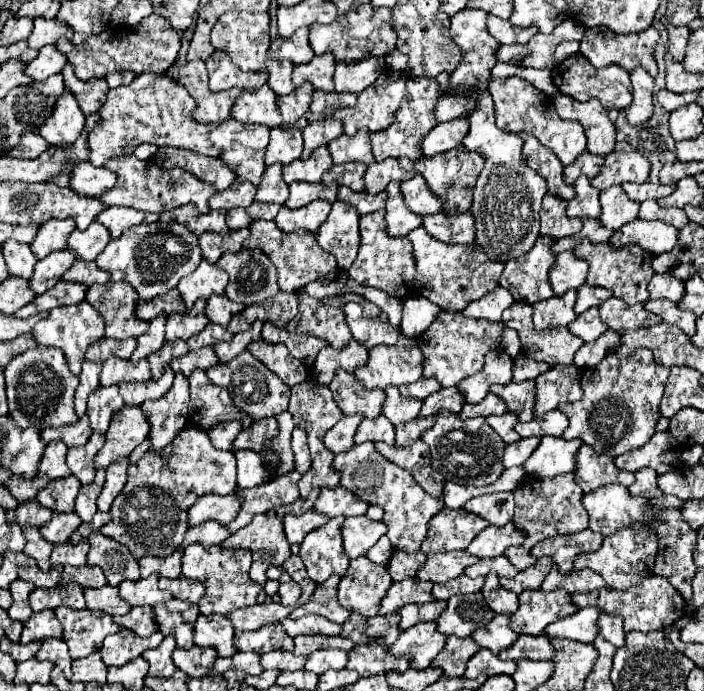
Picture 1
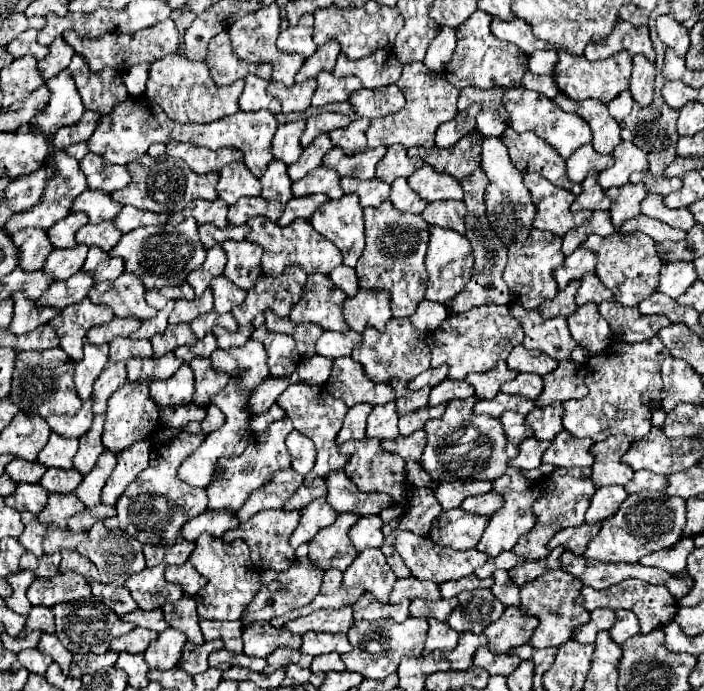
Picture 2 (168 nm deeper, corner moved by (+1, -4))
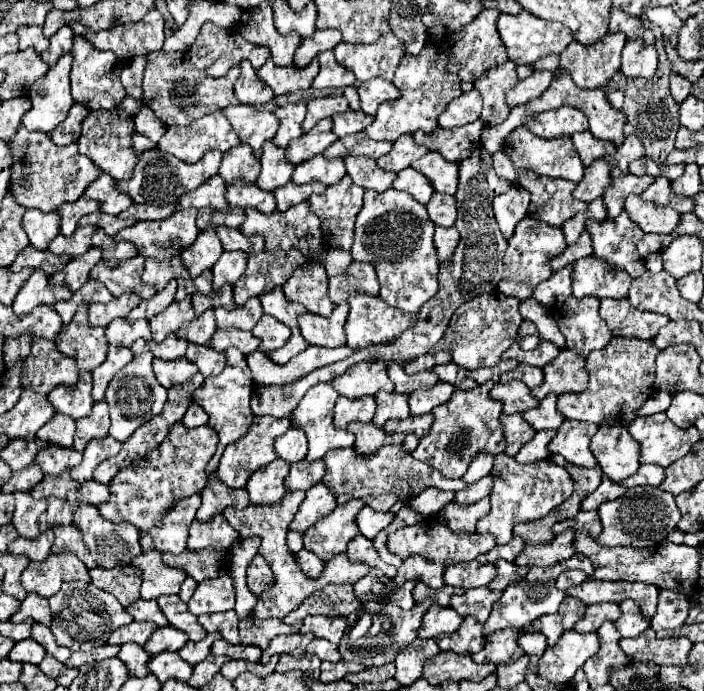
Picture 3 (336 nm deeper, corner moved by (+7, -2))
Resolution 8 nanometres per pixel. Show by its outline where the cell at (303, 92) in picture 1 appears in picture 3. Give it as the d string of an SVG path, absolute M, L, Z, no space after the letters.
M268 60L260 70L258 76L264 84L268 84L274 90L274 96L290 94L296 90L308 90L312 86L314 76L318 74L318 60L312 60L306 68L294 68L294 66L276 66L272 60Z

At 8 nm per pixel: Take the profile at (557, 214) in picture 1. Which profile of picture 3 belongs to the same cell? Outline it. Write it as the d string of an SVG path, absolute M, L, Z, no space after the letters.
M496 152L494 156L494 170L500 178L512 182L512 184L520 184L522 188L526 188L530 194L532 194L532 204L528 206L528 214L530 216L536 216L536 220L542 220L546 222L548 226L562 226L568 218L572 218L574 214L578 214L580 210L588 208L586 202L580 202L576 198L572 198L572 190L576 188L576 184L568 182L568 180L554 180L554 178L548 178L548 176L538 176L534 172L520 172L512 168L512 162L508 160L508 156L504 152Z

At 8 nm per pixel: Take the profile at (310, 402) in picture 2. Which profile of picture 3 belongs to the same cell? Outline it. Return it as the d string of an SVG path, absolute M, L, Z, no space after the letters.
M316 384L312 386L306 396L298 402L298 406L292 410L292 424L302 428L304 434L308 436L308 454L306 454L306 462L316 462L320 460L328 450L336 450L336 448L350 448L354 446L354 436L346 430L336 430L332 424L332 414L334 414L334 406L338 400L338 392L330 386L330 384Z

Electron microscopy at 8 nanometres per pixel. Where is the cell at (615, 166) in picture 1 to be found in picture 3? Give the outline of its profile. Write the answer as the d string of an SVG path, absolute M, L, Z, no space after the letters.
M626 136L622 146L618 146L616 152L608 160L626 174L628 172L628 164L638 160L638 158L642 158L642 156L644 156L644 146L640 144L640 140L636 136Z

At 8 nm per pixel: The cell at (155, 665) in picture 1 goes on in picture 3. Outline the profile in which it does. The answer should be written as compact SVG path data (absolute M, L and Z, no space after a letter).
M164 626L164 628L158 628L150 640L146 642L144 650L150 654L150 656L156 656L160 652L176 652L178 648L182 648L184 644L188 642L188 636L184 636L184 632L172 628L172 626Z

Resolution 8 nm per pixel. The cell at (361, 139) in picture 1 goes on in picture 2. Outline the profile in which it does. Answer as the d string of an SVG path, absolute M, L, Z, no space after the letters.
M358 118L358 120L352 120L350 126L346 128L336 128L332 130L330 138L336 146L344 148L346 152L354 152L354 150L362 150L366 148L366 128L368 128L370 120L368 118Z

